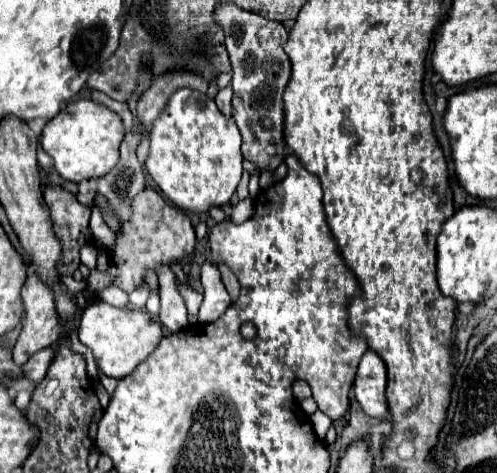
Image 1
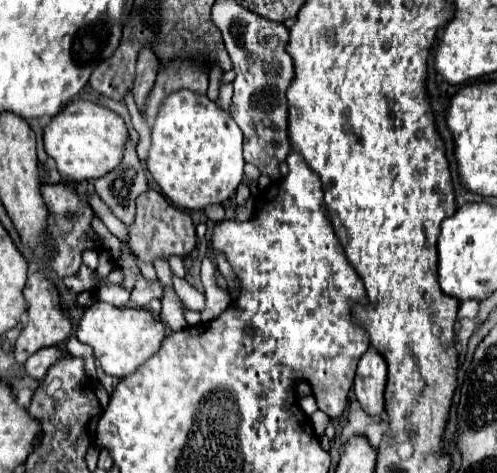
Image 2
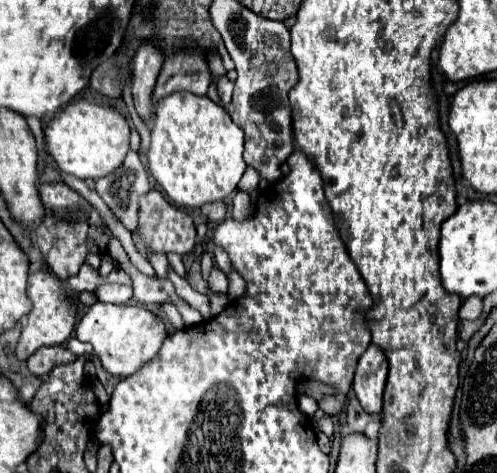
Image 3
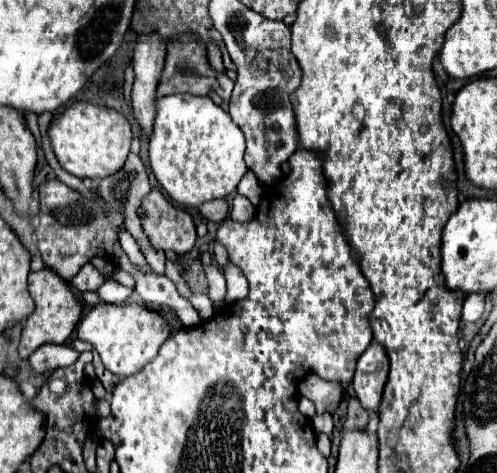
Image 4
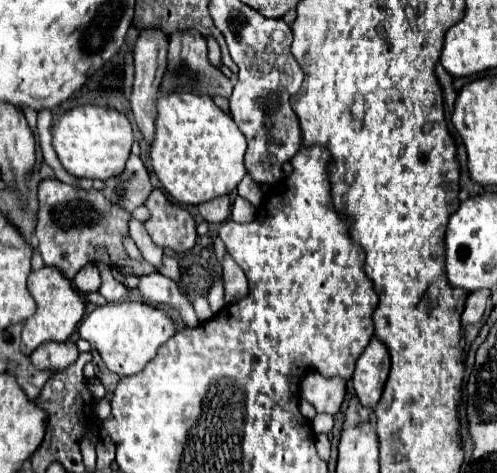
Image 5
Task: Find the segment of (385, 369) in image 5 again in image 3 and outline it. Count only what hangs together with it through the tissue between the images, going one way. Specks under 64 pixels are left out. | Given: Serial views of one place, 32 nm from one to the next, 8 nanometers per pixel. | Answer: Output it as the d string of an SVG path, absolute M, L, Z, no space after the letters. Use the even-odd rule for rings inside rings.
M370 346L362 358L358 360L356 376L354 376L354 392L368 414L382 412L382 394L388 376L388 362L386 356L378 346Z

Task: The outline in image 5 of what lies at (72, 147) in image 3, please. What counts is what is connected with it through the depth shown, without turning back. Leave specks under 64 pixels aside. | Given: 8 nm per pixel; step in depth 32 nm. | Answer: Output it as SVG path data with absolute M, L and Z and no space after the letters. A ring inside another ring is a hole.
M80 104L60 116L52 126L52 146L66 168L76 178L98 178L106 180L124 170L134 142L132 126L124 114L114 108Z

